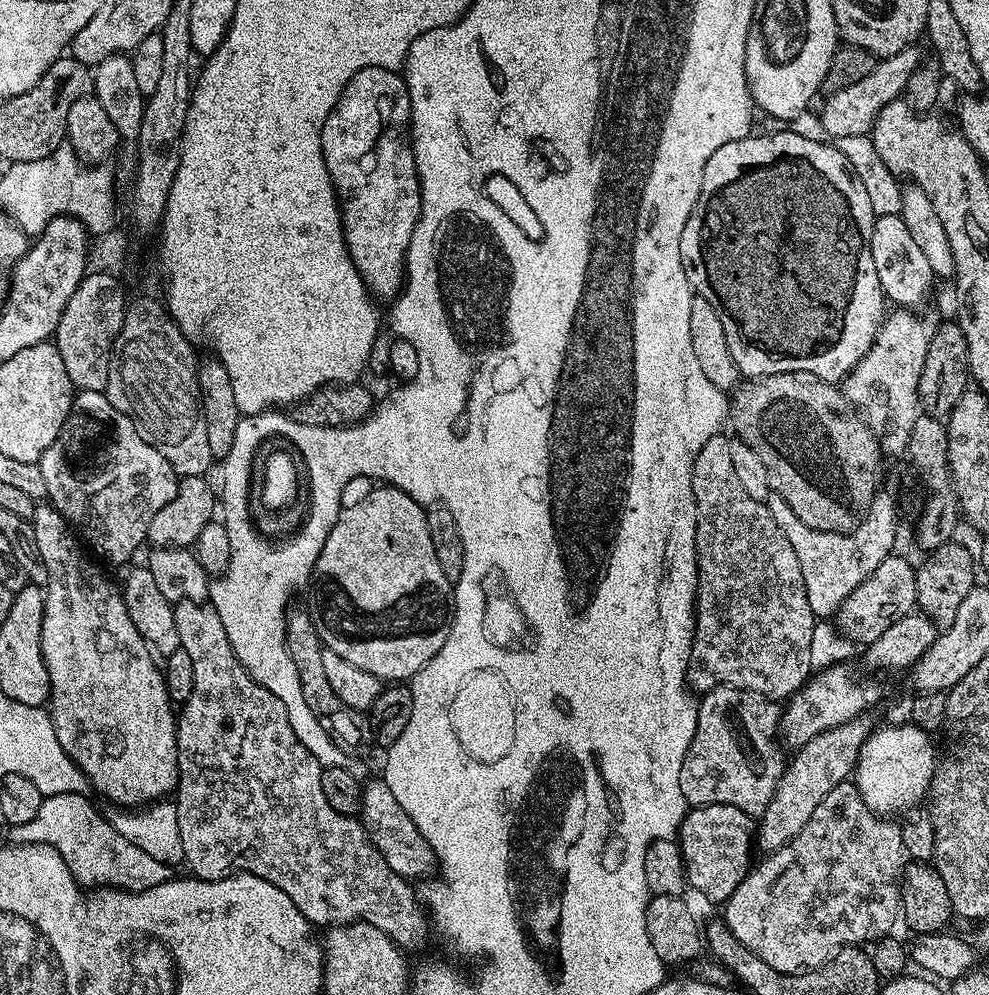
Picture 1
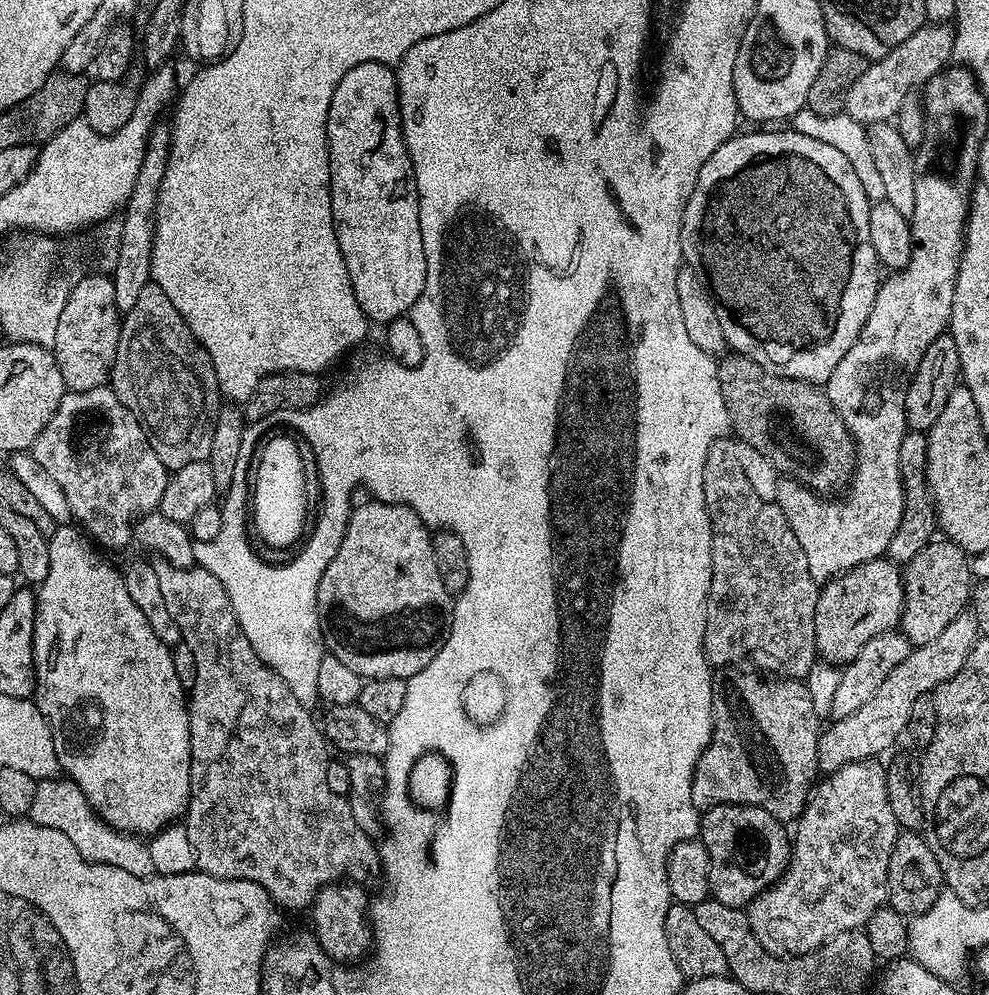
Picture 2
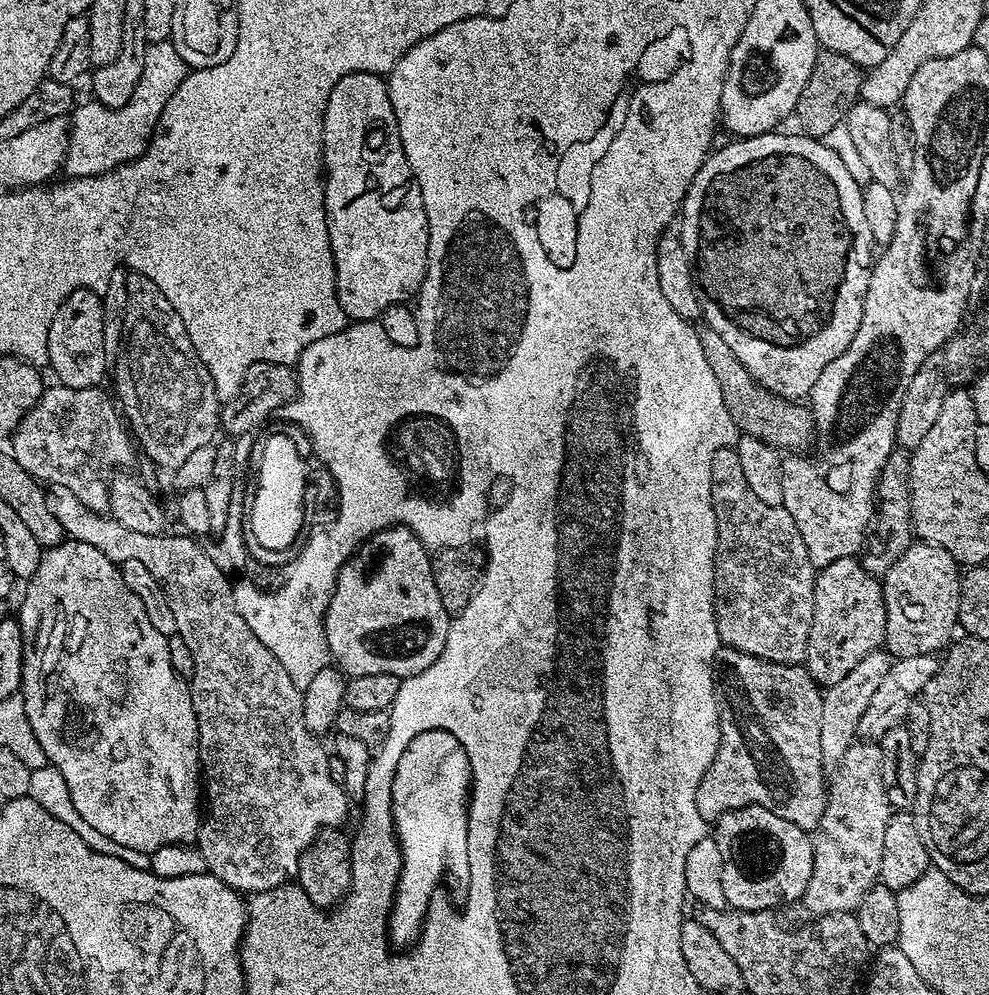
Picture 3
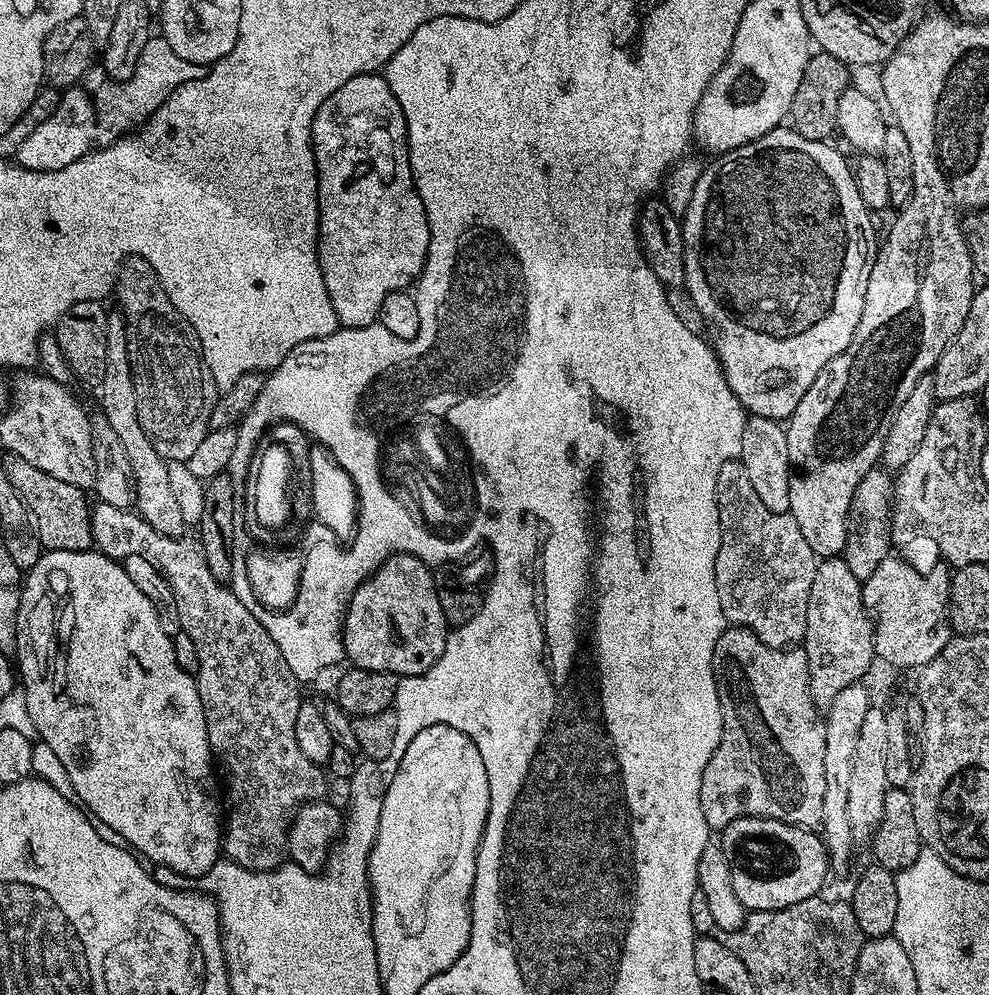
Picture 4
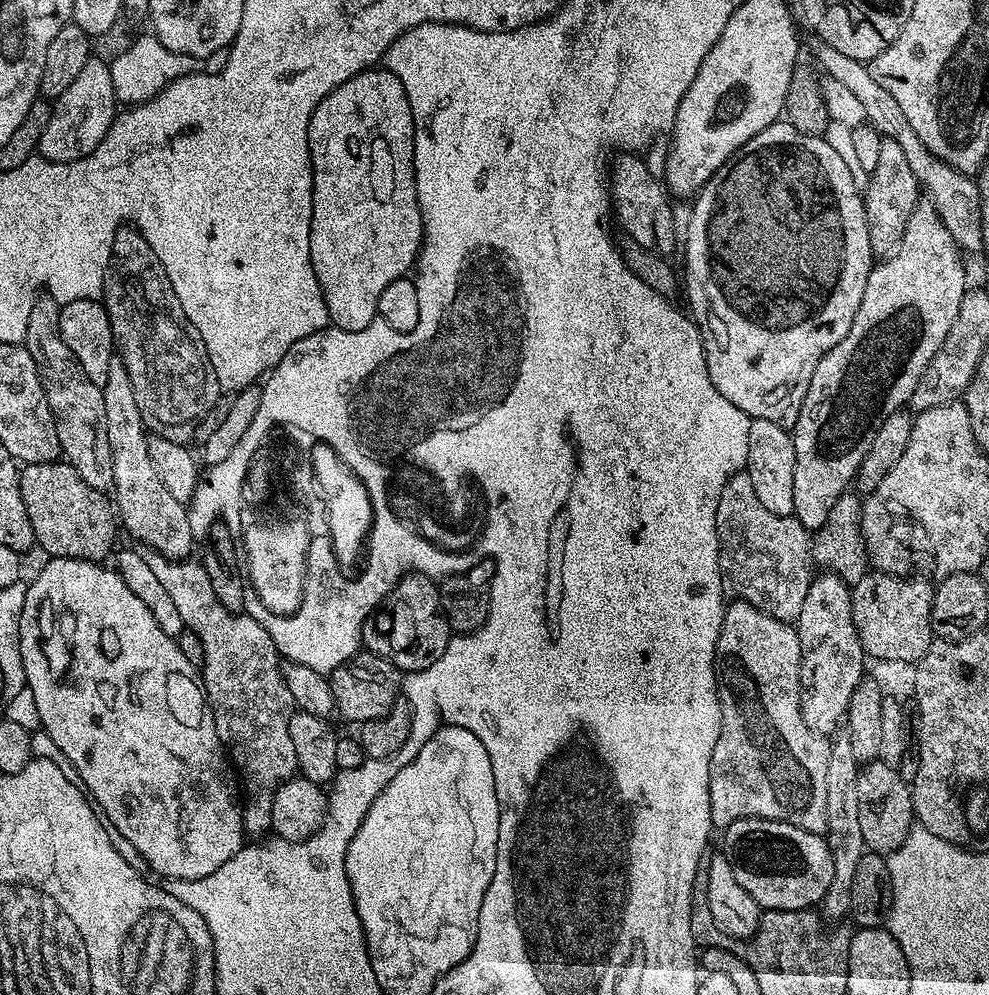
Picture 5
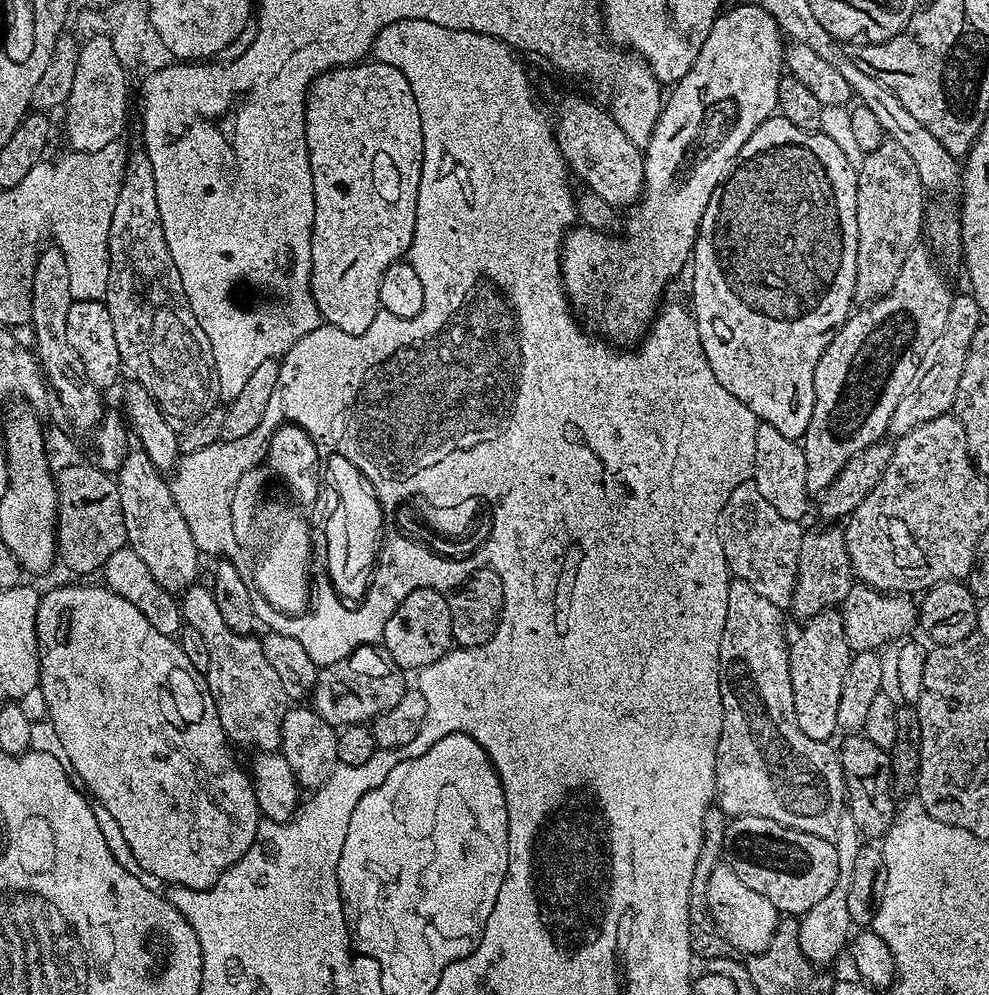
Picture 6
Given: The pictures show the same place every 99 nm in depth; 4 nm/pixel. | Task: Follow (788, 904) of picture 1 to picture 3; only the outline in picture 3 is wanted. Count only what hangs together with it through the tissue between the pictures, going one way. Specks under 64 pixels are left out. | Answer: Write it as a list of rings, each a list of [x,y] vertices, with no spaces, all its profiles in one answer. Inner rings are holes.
[[[879,743],[852,744],[839,767],[831,773],[827,790],[828,804],[812,842],[814,870],[802,899],[802,906],[812,912],[813,917],[852,912],[862,898],[866,898],[866,890],[873,888],[880,879],[886,822],[890,822],[894,809],[886,798],[886,786],[882,782]]]

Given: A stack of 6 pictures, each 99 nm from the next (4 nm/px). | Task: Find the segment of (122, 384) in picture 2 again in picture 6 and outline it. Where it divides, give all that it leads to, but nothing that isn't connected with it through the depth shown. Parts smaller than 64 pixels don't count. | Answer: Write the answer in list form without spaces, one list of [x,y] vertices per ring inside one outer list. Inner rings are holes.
[[[142,150],[129,155],[116,190],[112,214],[108,218],[108,281],[104,283],[102,299],[114,326],[114,339],[118,341],[123,371],[127,375],[129,372],[132,375],[129,377],[148,391],[148,396],[165,416],[176,422],[191,422],[217,407],[216,371],[212,365],[210,342],[206,342],[206,334],[202,334],[190,310],[180,276],[168,253],[158,214],[150,158]]]

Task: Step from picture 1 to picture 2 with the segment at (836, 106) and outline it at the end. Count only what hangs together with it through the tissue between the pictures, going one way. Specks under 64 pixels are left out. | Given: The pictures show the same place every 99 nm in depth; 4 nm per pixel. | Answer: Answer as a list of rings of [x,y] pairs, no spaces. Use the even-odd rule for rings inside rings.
[[[925,23],[906,42],[894,46],[890,54],[886,54],[881,60],[869,63],[867,70],[850,86],[850,94],[846,94],[844,112],[851,119],[863,126],[884,121],[895,121],[900,103],[913,95],[921,86],[928,83],[930,78],[939,76],[949,67],[952,55],[952,41],[954,32],[951,27],[943,24]]]

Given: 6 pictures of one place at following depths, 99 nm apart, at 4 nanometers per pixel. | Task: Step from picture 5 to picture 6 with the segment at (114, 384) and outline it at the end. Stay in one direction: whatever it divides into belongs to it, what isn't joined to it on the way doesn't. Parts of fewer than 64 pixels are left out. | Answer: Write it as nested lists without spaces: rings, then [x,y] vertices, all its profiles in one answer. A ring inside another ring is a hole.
[[[139,446],[129,447],[125,452],[124,461],[120,463],[114,479],[118,486],[118,498],[122,498],[127,547],[132,548],[142,562],[146,562],[158,586],[173,594],[183,594],[197,583],[202,554],[196,549],[194,534],[190,534],[190,526],[186,526],[182,510],[178,510],[174,502],[169,481],[150,462],[150,458],[146,458]]]

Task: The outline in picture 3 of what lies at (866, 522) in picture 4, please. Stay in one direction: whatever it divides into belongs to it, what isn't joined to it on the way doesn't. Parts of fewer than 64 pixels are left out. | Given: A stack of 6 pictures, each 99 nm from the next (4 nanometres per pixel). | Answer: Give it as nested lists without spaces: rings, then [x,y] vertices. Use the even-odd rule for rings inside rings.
[[[895,447],[890,458],[886,458],[886,466],[882,468],[880,481],[876,487],[878,511],[874,517],[874,531],[862,552],[862,563],[865,570],[874,577],[882,578],[902,554],[914,542],[912,527],[912,491],[908,489],[912,458],[909,449]]]

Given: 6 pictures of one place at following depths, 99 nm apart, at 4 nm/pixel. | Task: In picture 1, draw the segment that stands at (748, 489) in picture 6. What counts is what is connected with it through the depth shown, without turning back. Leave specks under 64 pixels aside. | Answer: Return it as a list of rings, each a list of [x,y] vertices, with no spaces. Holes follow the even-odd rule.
[[[727,435],[711,436],[698,450],[698,458],[694,458],[692,471],[692,489],[696,503],[696,633],[692,639],[693,657],[708,656],[708,676],[716,684],[729,684],[735,688],[743,688],[745,692],[755,692],[765,700],[784,702],[792,697],[802,685],[813,675],[810,662],[810,642],[818,621],[810,610],[810,602],[806,602],[806,586],[802,582],[802,566],[798,566],[798,554],[794,554],[794,546],[786,542],[786,534],[778,530],[778,522],[770,514],[767,503],[750,498],[746,490],[742,490],[742,482],[738,482],[738,474],[734,474],[734,462],[730,459],[732,440]]]

